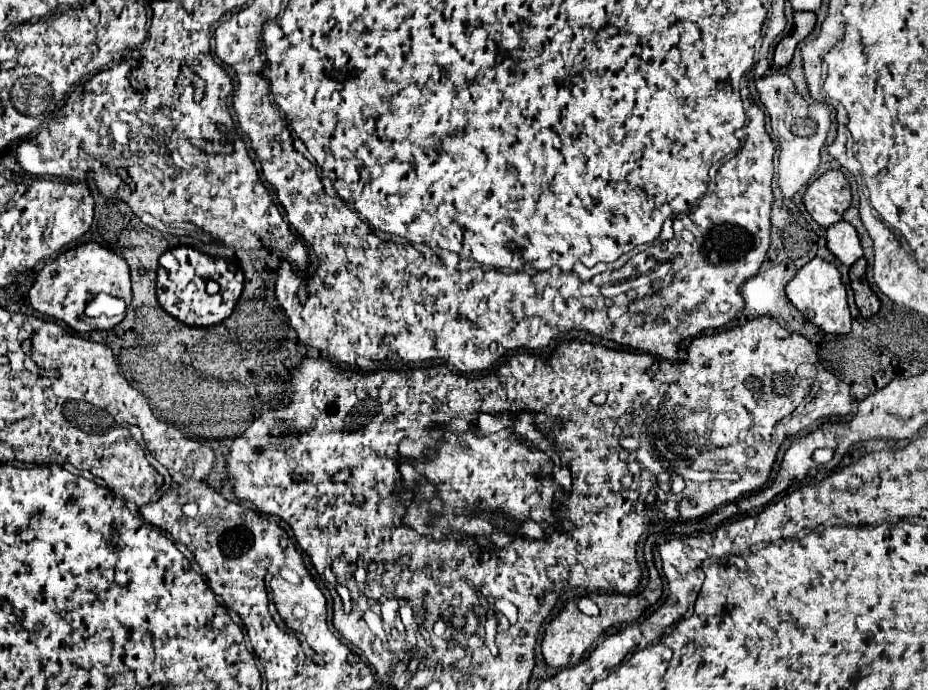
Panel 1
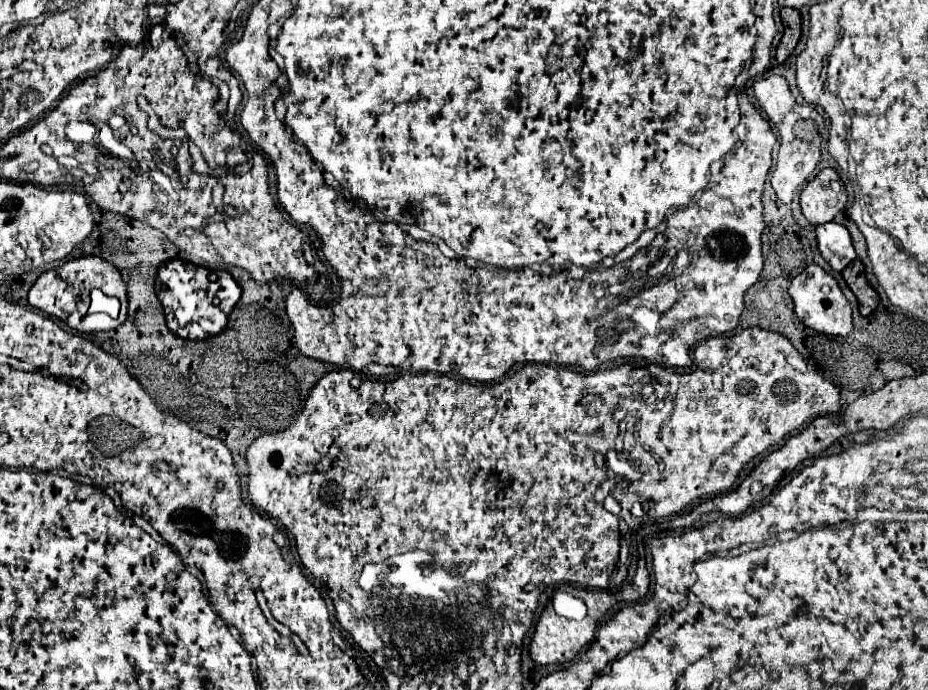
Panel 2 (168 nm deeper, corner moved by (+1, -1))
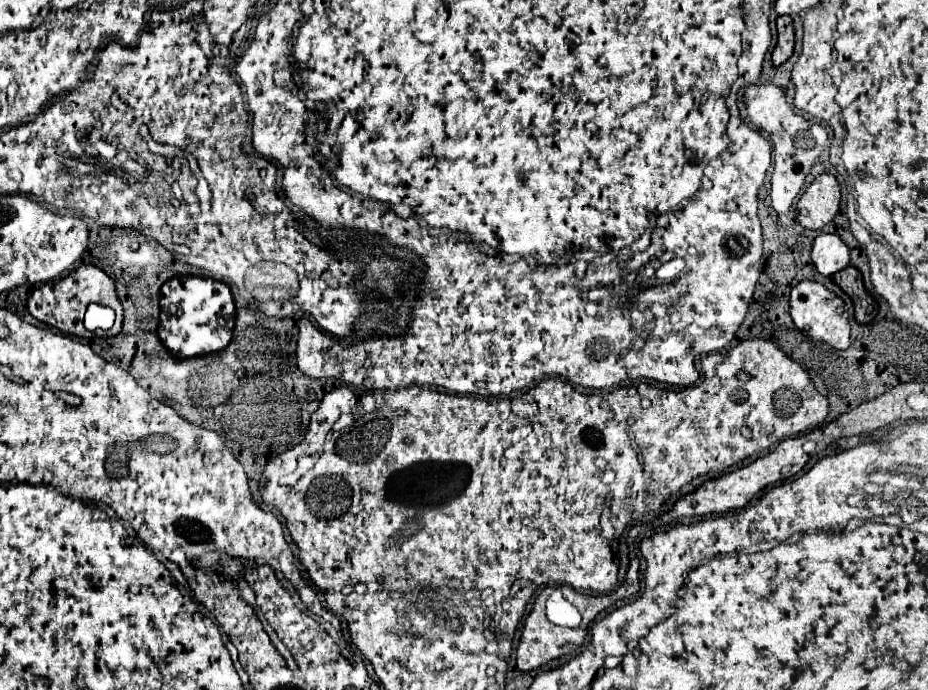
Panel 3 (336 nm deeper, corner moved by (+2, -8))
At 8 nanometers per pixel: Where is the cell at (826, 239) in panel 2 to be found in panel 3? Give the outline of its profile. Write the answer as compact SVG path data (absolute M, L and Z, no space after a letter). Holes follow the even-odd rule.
M820 234L812 246L812 262L822 276L834 276L850 266L850 248L836 234Z

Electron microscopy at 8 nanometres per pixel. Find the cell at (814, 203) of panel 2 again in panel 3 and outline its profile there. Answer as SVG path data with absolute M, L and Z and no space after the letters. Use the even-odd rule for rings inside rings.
M820 174L796 204L804 228L820 230L830 224L840 208L840 186L832 174Z

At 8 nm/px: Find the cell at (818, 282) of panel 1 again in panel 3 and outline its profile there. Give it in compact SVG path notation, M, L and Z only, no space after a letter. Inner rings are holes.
M814 280L798 282L790 292L790 314L798 330L806 332L814 340L828 342L830 346L840 350L850 346L850 322L848 322L848 312L844 308L844 302L834 292L830 292L824 284Z

